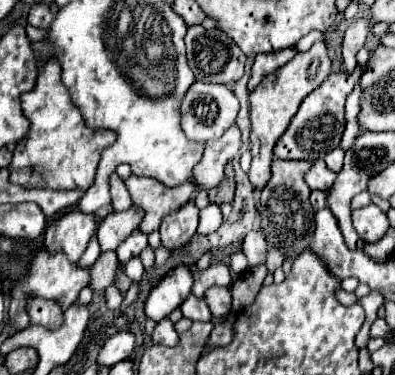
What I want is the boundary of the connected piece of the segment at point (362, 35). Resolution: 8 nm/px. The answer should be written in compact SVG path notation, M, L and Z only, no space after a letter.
M356 20L348 26L346 34L344 34L344 42L342 42L342 60L344 60L344 72L352 74L352 70L356 68L356 54L358 50L364 46L366 36L370 32L370 24L368 20Z

